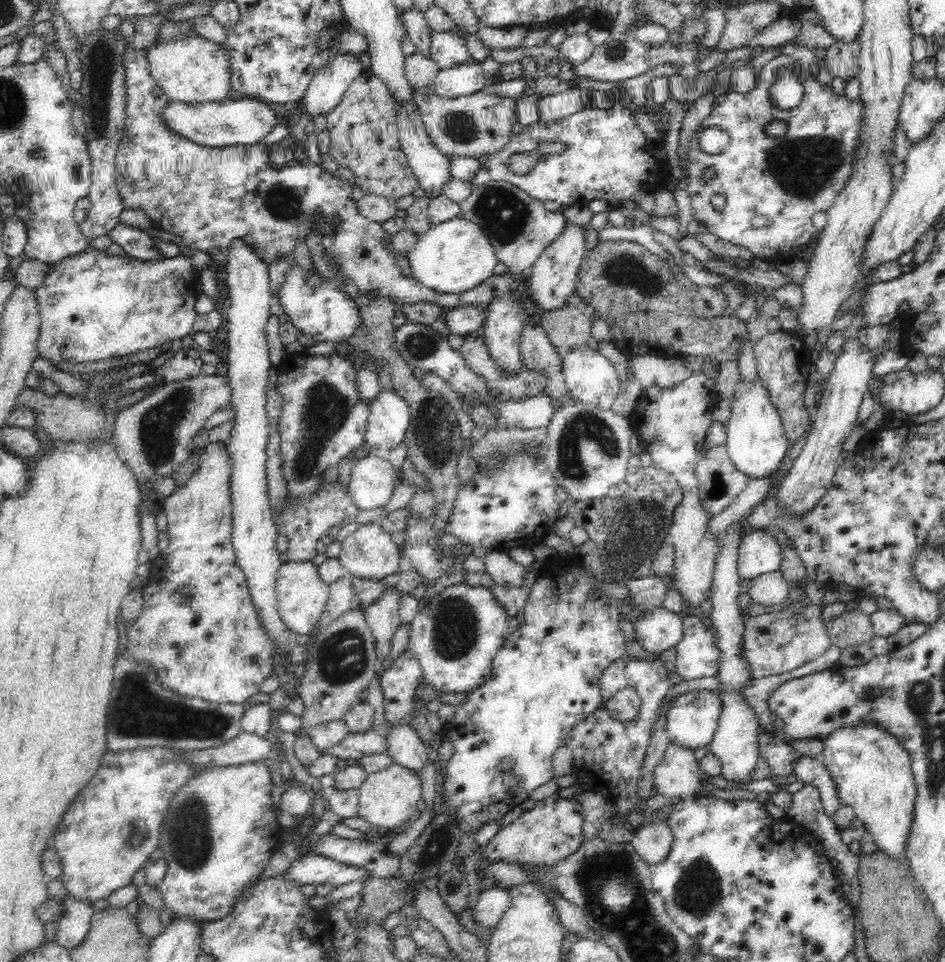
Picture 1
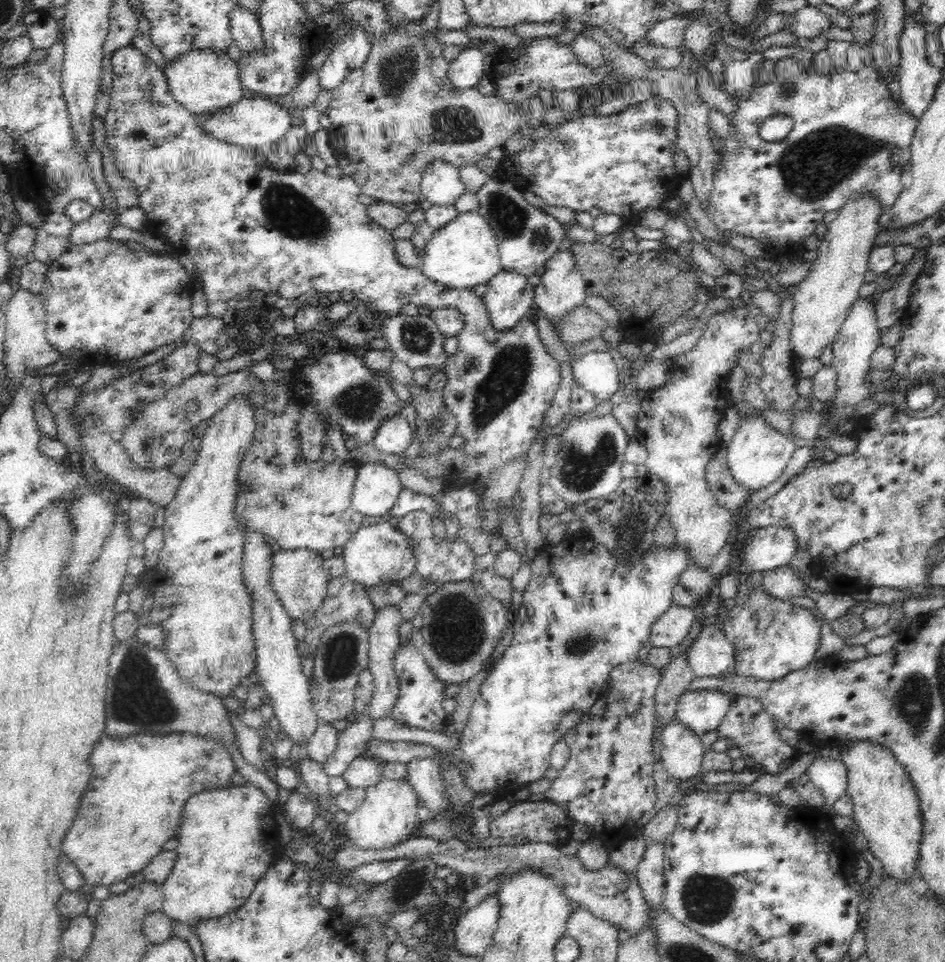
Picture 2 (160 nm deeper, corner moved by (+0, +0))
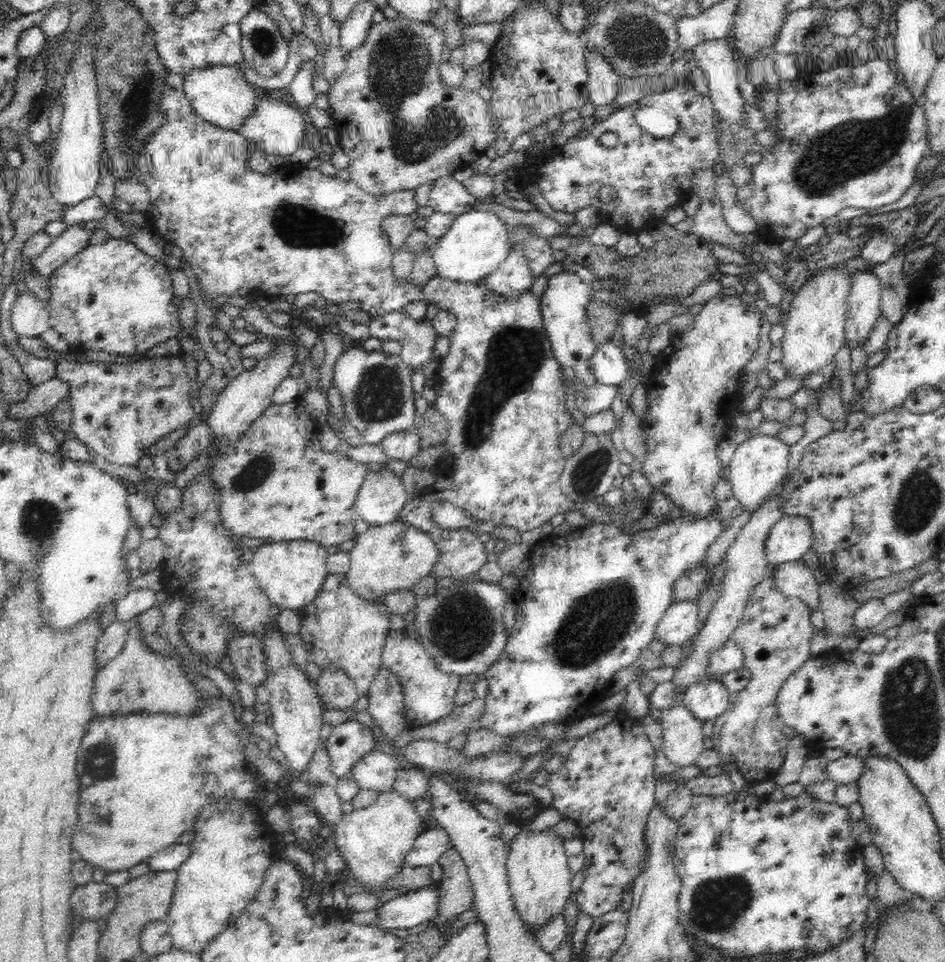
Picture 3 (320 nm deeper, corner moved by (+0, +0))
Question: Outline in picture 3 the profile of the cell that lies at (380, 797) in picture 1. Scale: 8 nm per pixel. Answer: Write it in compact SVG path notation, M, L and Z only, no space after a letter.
M320 783L311 786L316 812L324 822L334 826L336 848L345 860L347 868L360 886L368 886L372 895L378 898L384 891L383 886L398 874L404 866L404 856L410 852L414 841L424 830L422 818L416 812L411 799L404 798L395 790L380 791L376 802L348 814L341 811L342 800L338 796L334 783Z

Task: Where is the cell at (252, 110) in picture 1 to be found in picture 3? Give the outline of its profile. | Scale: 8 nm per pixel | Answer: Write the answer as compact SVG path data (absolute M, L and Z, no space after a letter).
M272 97L260 98L256 102L256 108L252 110L250 117L241 125L238 134L248 140L254 142L258 150L264 154L293 156L303 146L306 137L306 124L302 118L303 110L298 106L294 106L288 100L276 100Z

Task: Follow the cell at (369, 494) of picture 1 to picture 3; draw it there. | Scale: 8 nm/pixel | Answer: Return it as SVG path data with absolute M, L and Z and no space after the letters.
M387 467L368 472L360 486L353 509L358 518L370 526L380 526L398 520L407 501L402 479Z

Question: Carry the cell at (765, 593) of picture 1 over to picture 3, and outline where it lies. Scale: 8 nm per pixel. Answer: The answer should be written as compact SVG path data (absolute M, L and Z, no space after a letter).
M802 559L776 566L773 584L786 595L802 600L811 610L820 608L819 576Z

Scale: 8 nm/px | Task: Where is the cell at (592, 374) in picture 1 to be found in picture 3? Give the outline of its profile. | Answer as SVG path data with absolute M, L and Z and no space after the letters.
M612 341L598 345L590 358L590 369L596 377L596 384L616 386L629 376L628 360L624 349Z

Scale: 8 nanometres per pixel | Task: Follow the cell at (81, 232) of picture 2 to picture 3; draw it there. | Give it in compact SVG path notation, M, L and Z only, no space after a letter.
M72 225L53 238L48 248L39 254L40 257L34 262L34 273L49 278L60 266L63 266L74 254L88 247L88 241L92 231L88 231L78 225Z

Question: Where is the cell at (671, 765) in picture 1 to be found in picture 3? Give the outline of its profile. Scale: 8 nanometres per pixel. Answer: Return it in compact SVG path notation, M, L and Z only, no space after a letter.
M678 704L664 710L661 725L663 753L674 764L674 768L695 764L696 758L705 750L705 736L702 733L704 723L698 721L688 707Z

